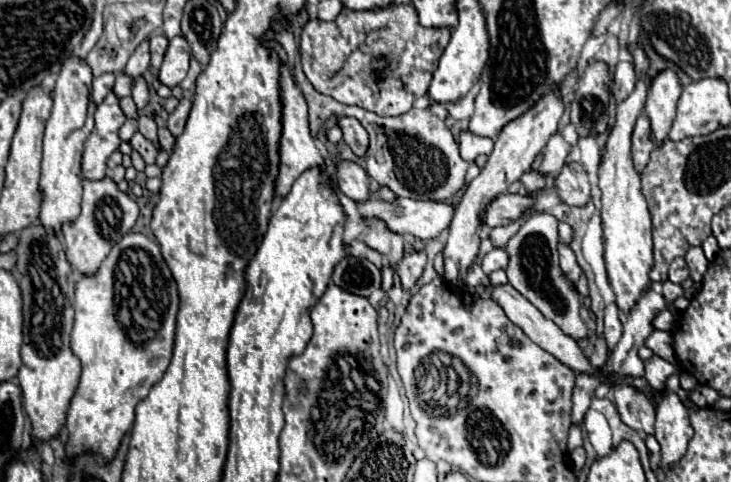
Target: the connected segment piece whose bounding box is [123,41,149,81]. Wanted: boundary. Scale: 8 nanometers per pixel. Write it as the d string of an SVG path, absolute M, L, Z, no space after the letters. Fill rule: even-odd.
M143 41L135 53L129 57L129 63L125 67L125 75L129 75L133 81L137 81L145 71L149 69L149 43Z

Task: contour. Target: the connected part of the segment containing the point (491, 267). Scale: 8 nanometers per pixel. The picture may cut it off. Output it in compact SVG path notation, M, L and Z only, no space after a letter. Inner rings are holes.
M493 249L491 253L485 255L485 259L481 263L481 269L489 275L489 273L493 273L497 269L505 269L507 267L507 261L509 261L509 257L507 257L507 251L505 249Z

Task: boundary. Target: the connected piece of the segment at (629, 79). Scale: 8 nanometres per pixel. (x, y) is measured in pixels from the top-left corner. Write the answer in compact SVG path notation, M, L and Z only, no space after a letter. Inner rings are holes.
M617 63L613 89L611 89L613 99L615 101L623 101L633 91L635 83L637 83L637 75L633 73L633 65L631 63Z

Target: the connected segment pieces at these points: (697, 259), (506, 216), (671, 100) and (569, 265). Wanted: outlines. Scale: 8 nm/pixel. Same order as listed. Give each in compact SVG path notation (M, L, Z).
M693 247L687 251L685 255L685 261L689 265L689 271L691 271L691 279L695 281L695 285L699 285L703 281L703 275L707 271L707 259L703 255L703 249L701 247Z
M501 193L497 195L483 213L483 223L487 227L497 227L497 225L507 225L527 213L531 213L535 199L527 195L511 195L511 193Z
M673 69L661 71L649 87L645 113L651 119L653 137L661 143L669 133L669 125L673 123L677 101L681 97L681 81Z
M559 245L559 255L561 255L561 269L563 269L563 273L573 281L573 283L577 283L577 279L581 277L581 269L579 269L579 265L577 265L577 261L575 261L575 255L573 255L573 251L567 247L567 245Z

